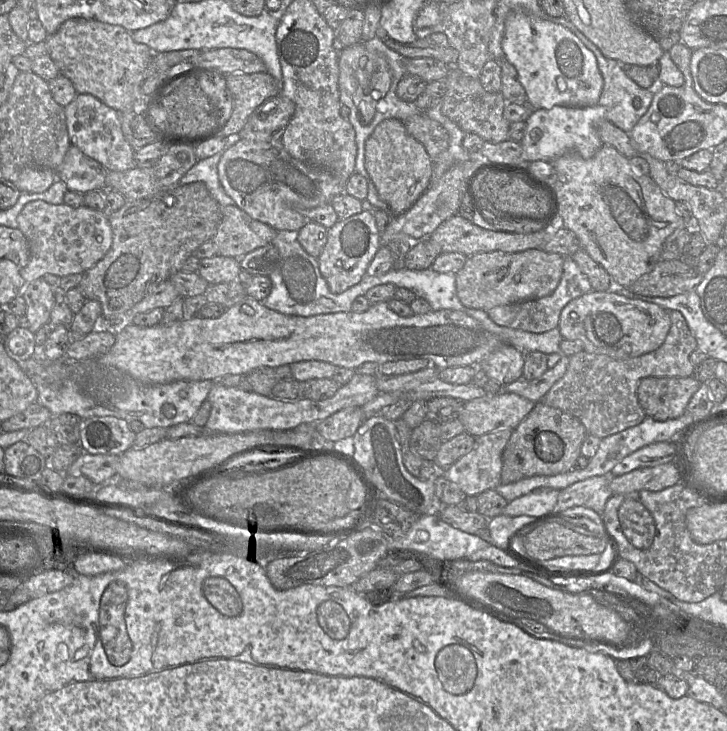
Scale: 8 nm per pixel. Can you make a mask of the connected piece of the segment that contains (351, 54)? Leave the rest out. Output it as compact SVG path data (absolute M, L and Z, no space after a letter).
M363 41L341 48L338 53L340 91L346 91L354 100L360 113L362 124L368 125L376 113L376 105L390 89L392 83L391 68L385 57L378 52L369 51Z

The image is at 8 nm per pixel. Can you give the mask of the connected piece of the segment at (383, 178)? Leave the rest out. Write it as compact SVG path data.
M396 118L381 121L365 142L365 168L392 216L407 211L431 184L433 163L424 146Z

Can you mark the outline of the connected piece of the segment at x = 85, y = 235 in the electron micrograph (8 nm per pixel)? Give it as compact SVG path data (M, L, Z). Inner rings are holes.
M44 200L28 202L18 215L18 228L25 235L30 249L30 260L21 270L30 283L46 274L64 277L83 274L99 262L109 251L113 241L108 213L86 205L73 208L65 203L51 204Z

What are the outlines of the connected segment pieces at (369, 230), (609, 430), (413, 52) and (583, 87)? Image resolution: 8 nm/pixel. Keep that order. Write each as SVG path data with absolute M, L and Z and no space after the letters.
M367 210L346 219L339 219L330 227L327 242L318 257L320 272L330 291L340 294L359 283L382 243L382 233L377 226L374 213Z
M671 310L669 314L669 333L657 350L628 359L613 359L582 350L569 357L567 371L553 384L541 402L576 417L584 425L588 435L600 439L640 424L646 418L637 397L637 387L641 379L694 376L695 367L690 355L698 348L697 341L679 311Z
M379 26L376 36L387 47L408 58L433 58L450 67L457 67L458 51L450 44L446 34L433 33L426 38L420 38L411 43L400 43L389 37L387 32Z
M513 10L505 21L502 50L504 57L517 70L531 109L598 104L604 81L596 57L566 27L522 10Z

